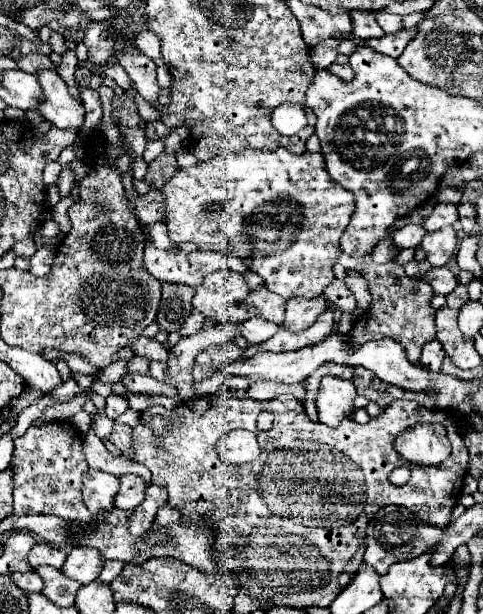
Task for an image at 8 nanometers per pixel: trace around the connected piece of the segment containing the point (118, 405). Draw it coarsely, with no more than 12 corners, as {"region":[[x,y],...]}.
{"region":[[107,397],[105,413],[117,419],[129,409],[125,397]]}

